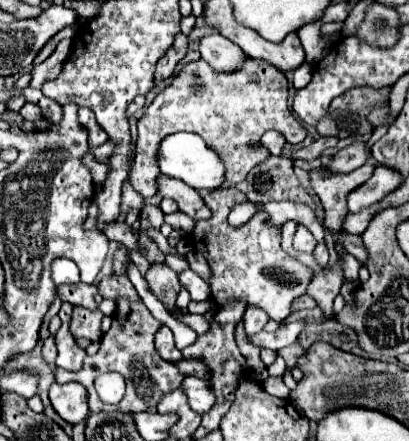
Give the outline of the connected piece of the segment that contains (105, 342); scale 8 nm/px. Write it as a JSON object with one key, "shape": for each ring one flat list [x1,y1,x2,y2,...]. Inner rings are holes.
{"shape":[[122,296,116,298,116,310,112,316,112,328,102,336,100,340,100,350,94,356,86,356,84,364,78,372,70,372,64,368,56,368,54,378,56,382,64,384,70,380,76,380,80,384,84,384,84,388,88,390,88,402,90,402,90,412,146,412,150,408,156,408,156,402,160,402,160,398,164,394,168,394,168,390,176,390,182,380,186,378,184,372,180,372,174,364,162,360,154,348,154,334,160,330,160,322,150,314,150,310,142,304,142,302,132,302,126,300],[104,372,118,372,126,378,126,398,116,404,104,404,100,402,96,390,94,390,94,378,98,374]]}

